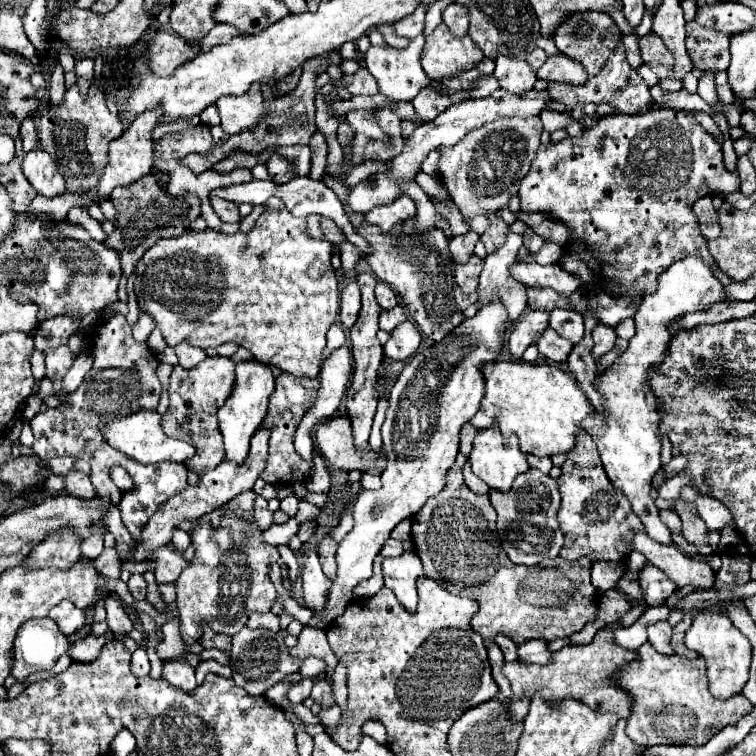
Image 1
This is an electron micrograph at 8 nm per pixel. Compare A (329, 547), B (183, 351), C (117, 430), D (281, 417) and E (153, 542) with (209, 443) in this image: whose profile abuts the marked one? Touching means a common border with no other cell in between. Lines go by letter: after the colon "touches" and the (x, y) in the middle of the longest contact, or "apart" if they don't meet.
A: apart
B: touches (194, 366)
C: touches (193, 446)
D: apart
E: touches (211, 469)

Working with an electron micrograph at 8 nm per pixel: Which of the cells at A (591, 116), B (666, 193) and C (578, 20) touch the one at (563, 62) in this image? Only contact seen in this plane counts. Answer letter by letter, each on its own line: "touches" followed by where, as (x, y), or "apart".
A: apart
B: apart
C: touches (578, 61)

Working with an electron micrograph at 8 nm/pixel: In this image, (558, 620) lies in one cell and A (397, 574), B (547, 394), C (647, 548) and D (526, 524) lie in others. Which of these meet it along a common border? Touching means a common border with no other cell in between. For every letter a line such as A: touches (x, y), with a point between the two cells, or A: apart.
A: touches (421, 561)
B: apart
C: apart
D: touches (511, 560)

